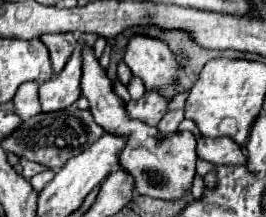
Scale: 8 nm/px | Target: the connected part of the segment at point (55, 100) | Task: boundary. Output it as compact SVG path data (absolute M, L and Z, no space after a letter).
M76 48L62 68L52 80L40 86L40 104L44 112L64 110L80 98L80 76L82 76L82 50Z

